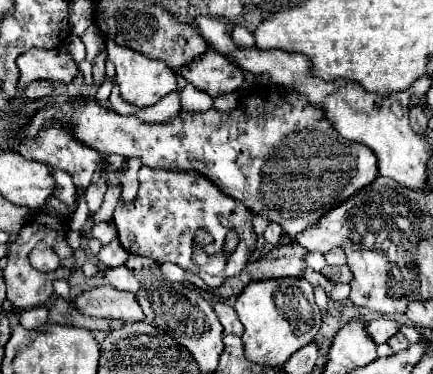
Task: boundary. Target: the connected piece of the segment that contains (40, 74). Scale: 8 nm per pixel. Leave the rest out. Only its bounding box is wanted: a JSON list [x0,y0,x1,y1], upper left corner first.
[18,47,80,87]

